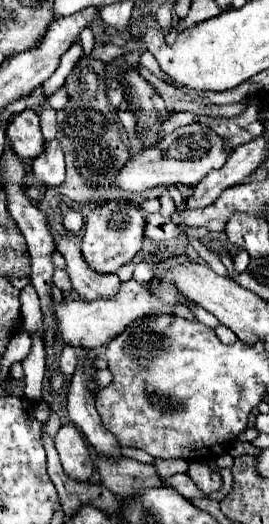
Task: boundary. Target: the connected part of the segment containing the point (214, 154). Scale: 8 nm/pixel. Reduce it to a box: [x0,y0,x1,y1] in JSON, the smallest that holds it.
[112,124,230,192]

